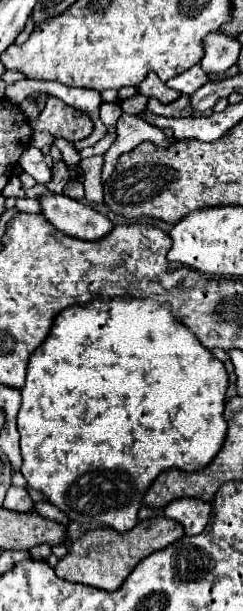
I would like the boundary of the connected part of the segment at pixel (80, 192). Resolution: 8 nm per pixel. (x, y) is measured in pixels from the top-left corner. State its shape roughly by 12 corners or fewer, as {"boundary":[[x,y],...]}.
{"boundary":[[69,181],[63,193],[75,200],[85,195],[83,185]]}

